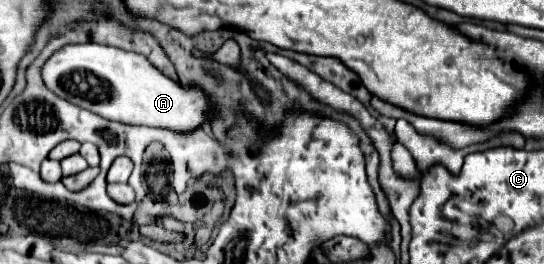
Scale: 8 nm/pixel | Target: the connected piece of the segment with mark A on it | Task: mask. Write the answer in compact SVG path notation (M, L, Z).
M96 42L66 44L56 50L42 66L42 80L56 96L98 116L124 124L160 126L188 132L200 126L208 118L210 110L206 96L198 88L176 84L136 52Z

